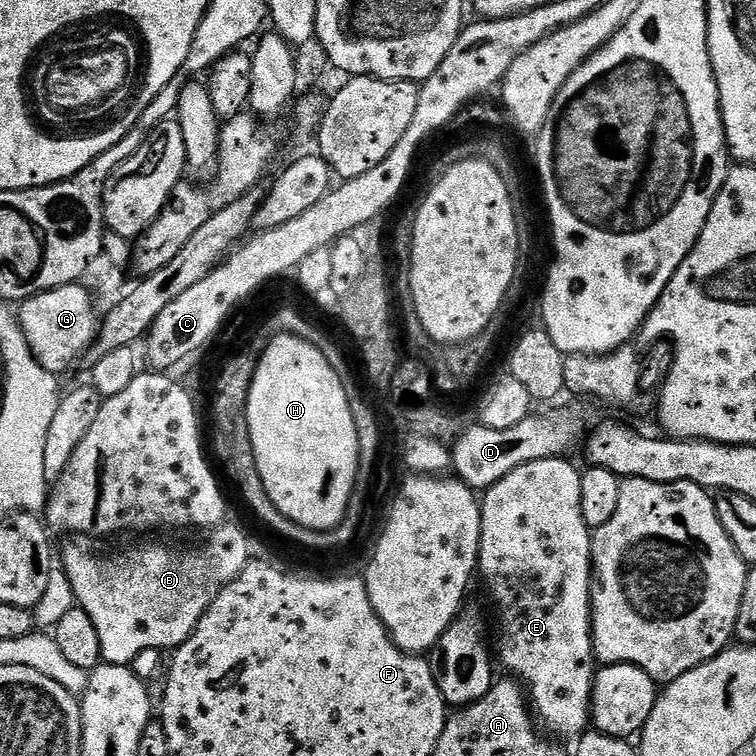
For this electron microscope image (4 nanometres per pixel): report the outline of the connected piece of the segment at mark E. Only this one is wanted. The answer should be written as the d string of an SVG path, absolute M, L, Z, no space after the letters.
M557 458L555 460L535 460L534 462L526 462L522 466L518 466L518 470L510 470L510 474L506 474L506 478L502 478L494 487L487 489L483 493L482 503L480 506L480 517L482 518L482 526L480 527L480 558L478 561L478 572L484 580L488 583L488 592L492 595L492 604L496 607L496 620L500 623L500 656L498 652L498 660L509 668L507 670L513 677L519 678L522 681L523 687L526 689L527 695L530 697L531 707L534 709L535 715L540 716L557 732L555 735L560 736L573 736L579 738L589 731L590 721L592 718L592 687L596 681L596 673L598 671L598 661L596 659L596 647L592 644L592 537L594 535L593 529L588 527L586 518L584 517L584 507L582 506L582 482L580 477L582 475L581 469L575 468L571 464L571 459Z

